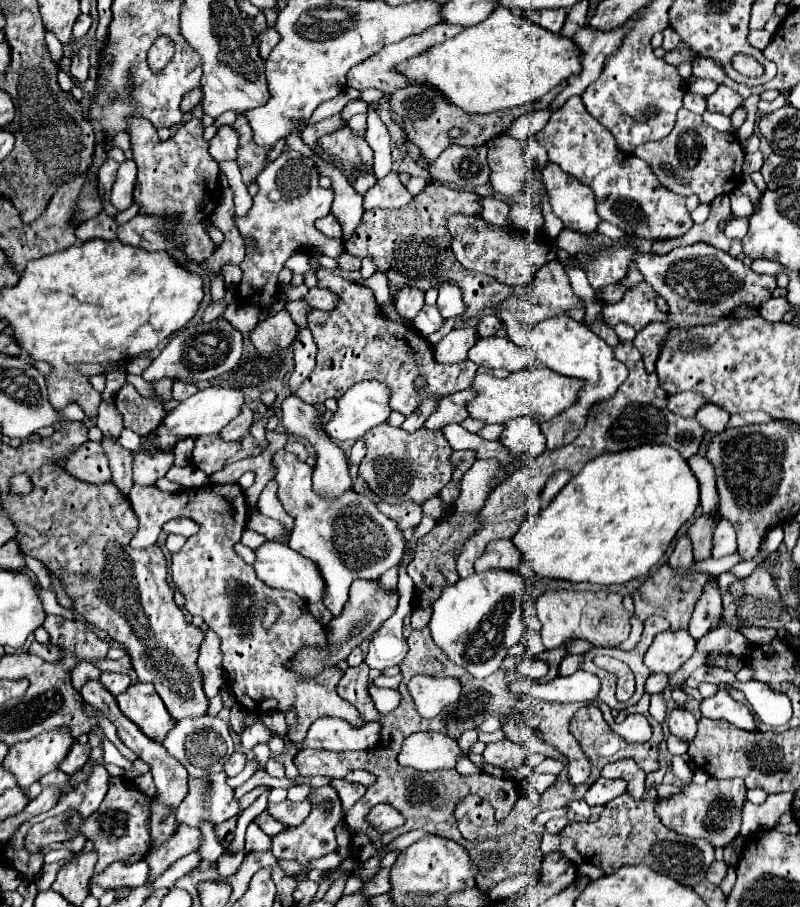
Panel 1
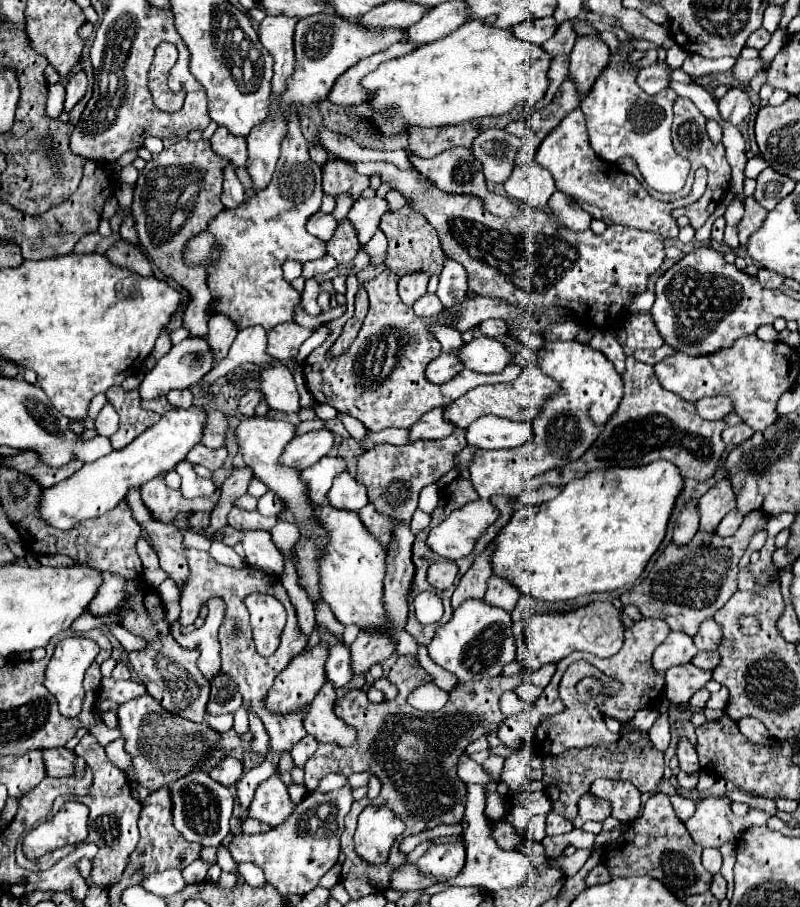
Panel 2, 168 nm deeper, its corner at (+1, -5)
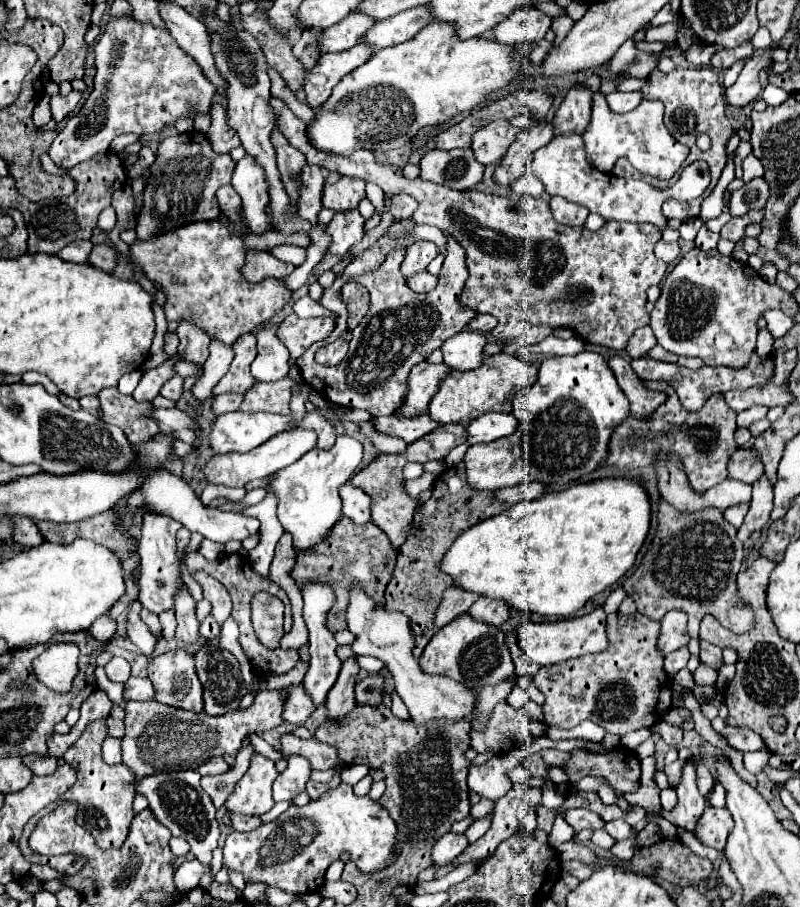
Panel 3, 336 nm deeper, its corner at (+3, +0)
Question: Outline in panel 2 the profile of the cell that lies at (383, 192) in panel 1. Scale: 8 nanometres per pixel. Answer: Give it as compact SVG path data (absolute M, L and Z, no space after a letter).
M359 197L353 203L353 207L349 209L347 219L355 227L359 245L365 245L373 237L373 233L379 227L379 219L381 219L381 215L385 211L387 211L387 201L385 199L379 199L379 197L373 197L373 199Z

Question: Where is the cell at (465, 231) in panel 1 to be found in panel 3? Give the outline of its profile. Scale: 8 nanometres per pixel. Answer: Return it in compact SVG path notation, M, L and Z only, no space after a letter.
M271 98L273 110L277 114L277 124L281 126L285 138L289 138L289 144L301 150L307 156L309 164L317 164L327 168L333 174L343 176L357 176L365 182L373 182L381 186L385 196L393 194L409 194L413 196L419 206L413 214L413 220L417 224L429 224L437 226L445 236L453 236L455 240L461 240L467 254L467 268L469 268L469 280L465 284L465 290L461 294L461 302L477 312L491 314L499 320L499 324L491 330L491 334L499 340L511 340L527 330L527 326L547 324L547 326L567 326L571 328L579 338L583 338L589 344L609 346L613 350L623 350L625 342L633 334L633 330L649 324L649 314L645 310L647 302L647 288L653 284L659 284L667 264L659 260L653 252L655 244L661 240L661 230L653 224L629 224L629 222L605 222L605 226L597 232L591 232L587 228L571 228L565 224L559 224L549 204L545 204L539 198L503 198L495 194L485 194L479 190L451 190L441 184L427 182L423 178L409 180L403 176L403 172L395 164L385 164L375 158L371 150L357 150L351 156L339 156L331 152L317 150L307 136L307 126L303 120L295 118L295 114L287 108L287 104L279 98Z

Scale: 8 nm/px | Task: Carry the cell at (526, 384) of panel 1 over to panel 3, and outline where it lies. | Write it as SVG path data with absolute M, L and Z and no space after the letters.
M503 352L489 356L477 370L453 372L449 378L445 378L429 404L429 416L439 424L457 422L467 426L471 420L489 412L511 412L511 400L515 392L525 388L529 382L533 382L533 364L517 362L515 356Z

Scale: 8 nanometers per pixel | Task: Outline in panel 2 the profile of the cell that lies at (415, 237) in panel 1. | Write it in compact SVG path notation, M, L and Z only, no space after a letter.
M405 205L399 211L385 213L379 227L383 229L383 233L387 235L387 241L389 241L389 247L387 247L387 253L385 253L385 261L381 265L377 265L377 267L367 265L365 269L358 272L356 277L360 283L373 280L383 272L383 269L391 269L399 277L407 275L407 273L415 273L415 271L427 271L429 275L441 273L443 261L445 261L445 253L439 253L437 231L431 229L431 225L427 223L427 219L423 219L423 215L419 215L417 211L409 209L409 205Z

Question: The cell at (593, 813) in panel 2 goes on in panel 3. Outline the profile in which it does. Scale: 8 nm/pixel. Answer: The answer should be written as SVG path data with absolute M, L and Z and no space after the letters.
M571 808L565 812L565 820L573 826L575 832L583 830L583 828L603 828L605 822L599 814L585 810L585 808Z

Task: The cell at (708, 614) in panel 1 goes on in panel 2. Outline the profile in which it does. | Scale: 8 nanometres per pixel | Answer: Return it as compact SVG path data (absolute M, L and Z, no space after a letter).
M707 619L701 623L701 629L693 637L693 641L701 651L715 651L721 641L721 627L713 619Z

